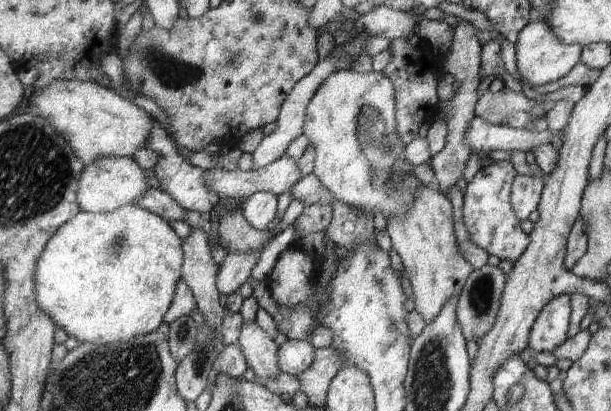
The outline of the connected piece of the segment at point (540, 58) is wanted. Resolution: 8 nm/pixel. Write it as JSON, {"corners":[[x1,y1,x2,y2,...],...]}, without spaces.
{"corners":[[545,21,529,23,522,28,515,46,520,81,532,86,542,86,564,78,581,61,583,50,580,44,564,44,564,40,560,40]]}

